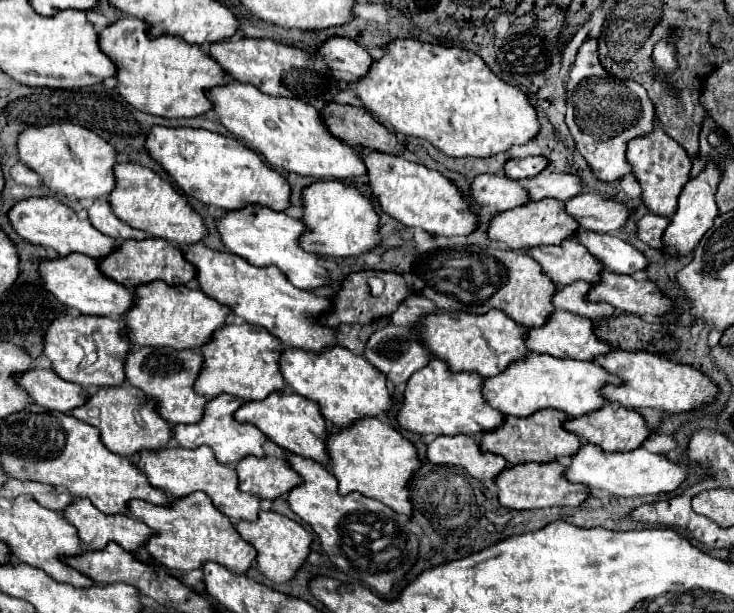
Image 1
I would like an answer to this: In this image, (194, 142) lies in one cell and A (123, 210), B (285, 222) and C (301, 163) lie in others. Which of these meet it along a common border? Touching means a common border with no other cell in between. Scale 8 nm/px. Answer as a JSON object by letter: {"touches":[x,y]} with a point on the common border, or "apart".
{"A":{"touches":[176,187]},"B":{"touches":[254,203]},"C":{"touches":[257,154]}}

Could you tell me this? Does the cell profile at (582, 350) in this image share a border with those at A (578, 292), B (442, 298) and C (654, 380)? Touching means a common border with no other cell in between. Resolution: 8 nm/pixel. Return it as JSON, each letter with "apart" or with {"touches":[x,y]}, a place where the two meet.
{"A":{"touches":[575,314]},"B":{"touches":[541,324]},"C":{"touches":[602,354]}}

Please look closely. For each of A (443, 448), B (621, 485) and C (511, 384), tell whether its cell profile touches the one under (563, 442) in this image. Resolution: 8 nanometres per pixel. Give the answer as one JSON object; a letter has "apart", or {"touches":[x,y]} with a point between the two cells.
{"A":{"touches":[491,452]},"B":{"touches":[577,449]},"C":{"touches":[538,410]}}

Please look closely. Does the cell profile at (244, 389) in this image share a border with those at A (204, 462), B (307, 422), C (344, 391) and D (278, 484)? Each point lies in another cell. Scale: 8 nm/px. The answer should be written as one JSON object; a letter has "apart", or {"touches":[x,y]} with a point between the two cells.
{"A":"apart","B":{"touches":[266,396]},"C":{"touches":[279,369]},"D":"apart"}

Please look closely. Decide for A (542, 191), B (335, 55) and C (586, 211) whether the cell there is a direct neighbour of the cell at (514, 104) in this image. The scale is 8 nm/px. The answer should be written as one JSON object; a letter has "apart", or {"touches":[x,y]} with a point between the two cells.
{"A":"apart","B":{"touches":[367,69]},"C":"apart"}

